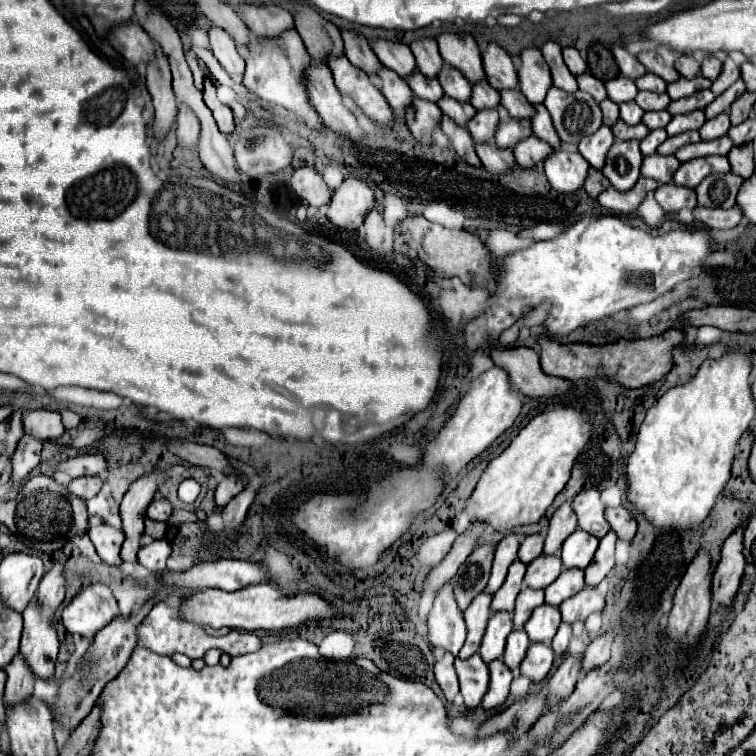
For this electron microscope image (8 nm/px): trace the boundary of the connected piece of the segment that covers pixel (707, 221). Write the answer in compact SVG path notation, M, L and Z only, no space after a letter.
M697 206L693 210L693 214L709 230L711 228L719 228L719 230L735 228L739 224L739 220L743 218L743 212L741 212L739 206L733 206L729 210L725 210L725 208L701 208L701 206Z

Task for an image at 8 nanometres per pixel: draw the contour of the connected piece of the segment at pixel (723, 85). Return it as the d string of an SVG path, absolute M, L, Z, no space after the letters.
M727 58L725 62L723 62L723 70L721 70L721 74L719 74L719 78L713 82L713 86L711 86L711 92L715 94L715 96L719 96L723 90L727 90L735 80L739 80L739 76L741 76L741 72L739 72L739 66L731 60L731 58Z

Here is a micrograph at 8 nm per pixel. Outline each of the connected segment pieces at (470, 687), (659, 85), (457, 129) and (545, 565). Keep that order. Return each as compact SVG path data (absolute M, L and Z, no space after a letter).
M473 654L467 660L455 658L455 670L459 676L461 694L467 708L477 708L489 688L489 670L479 654Z
M651 72L639 76L639 78L635 80L635 84L637 84L639 90L653 90L653 92L665 92L665 86L667 86L659 76L655 76L655 74L651 74Z
M441 118L441 128L443 132L449 136L449 140L453 142L453 148L455 152L469 164L473 166L481 166L481 160L477 158L475 154L475 148L473 148L473 138L469 134L469 130L465 126L455 126L455 122L451 118Z
M541 554L539 558L535 558L527 566L525 582L531 588L547 588L553 580L557 580L561 570L563 570L563 564L561 564L561 558L557 554L555 556Z

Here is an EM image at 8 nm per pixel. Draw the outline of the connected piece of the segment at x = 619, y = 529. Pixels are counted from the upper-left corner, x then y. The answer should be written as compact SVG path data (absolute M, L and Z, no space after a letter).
M625 506L607 508L605 516L607 516L607 522L611 524L611 530L615 530L621 540L631 540L635 536L637 522L635 522L635 518L631 516L631 512Z

